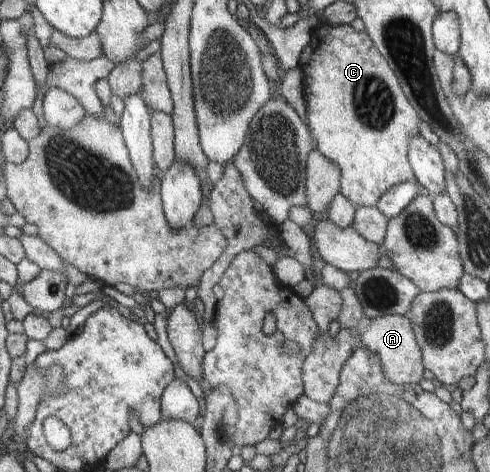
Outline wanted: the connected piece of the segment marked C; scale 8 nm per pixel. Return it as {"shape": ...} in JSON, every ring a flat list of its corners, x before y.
{"shape":[[320,16,318,25,311,33,310,42,299,55,298,67,302,69,306,122,314,148,340,169,339,192,355,208,376,206,386,191,415,178,408,159,408,143,412,135,420,133,422,121,406,99,388,62,365,31,357,32,350,24,332,25]]}

